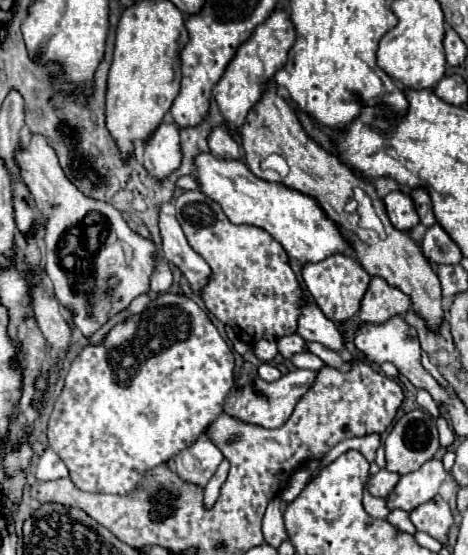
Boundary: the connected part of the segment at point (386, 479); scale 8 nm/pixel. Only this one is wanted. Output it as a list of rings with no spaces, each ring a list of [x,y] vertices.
[[[380,470],[376,476],[372,476],[368,480],[368,490],[370,490],[372,496],[386,498],[394,490],[398,480],[400,480],[400,474],[394,474],[394,472],[388,472],[388,470]]]

